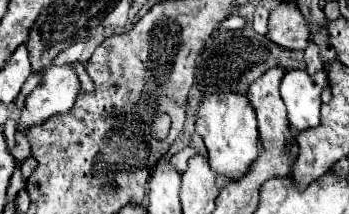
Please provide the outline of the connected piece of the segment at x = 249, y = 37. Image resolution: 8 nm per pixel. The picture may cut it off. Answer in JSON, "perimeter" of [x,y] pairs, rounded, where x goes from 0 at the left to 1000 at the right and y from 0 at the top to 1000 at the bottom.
{"perimeter":[[[702,121],[691,140],[622,140],[605,187],[587,206],[564,318],[559,318],[559,383],[576,439],[616,439],[616,430],[685,430],[702,439],[708,402],[748,364],[771,318],[811,308],[811,318],[874,318],[868,243],[834,243],[788,215],[759,168],[736,159],[725,131]]]}

